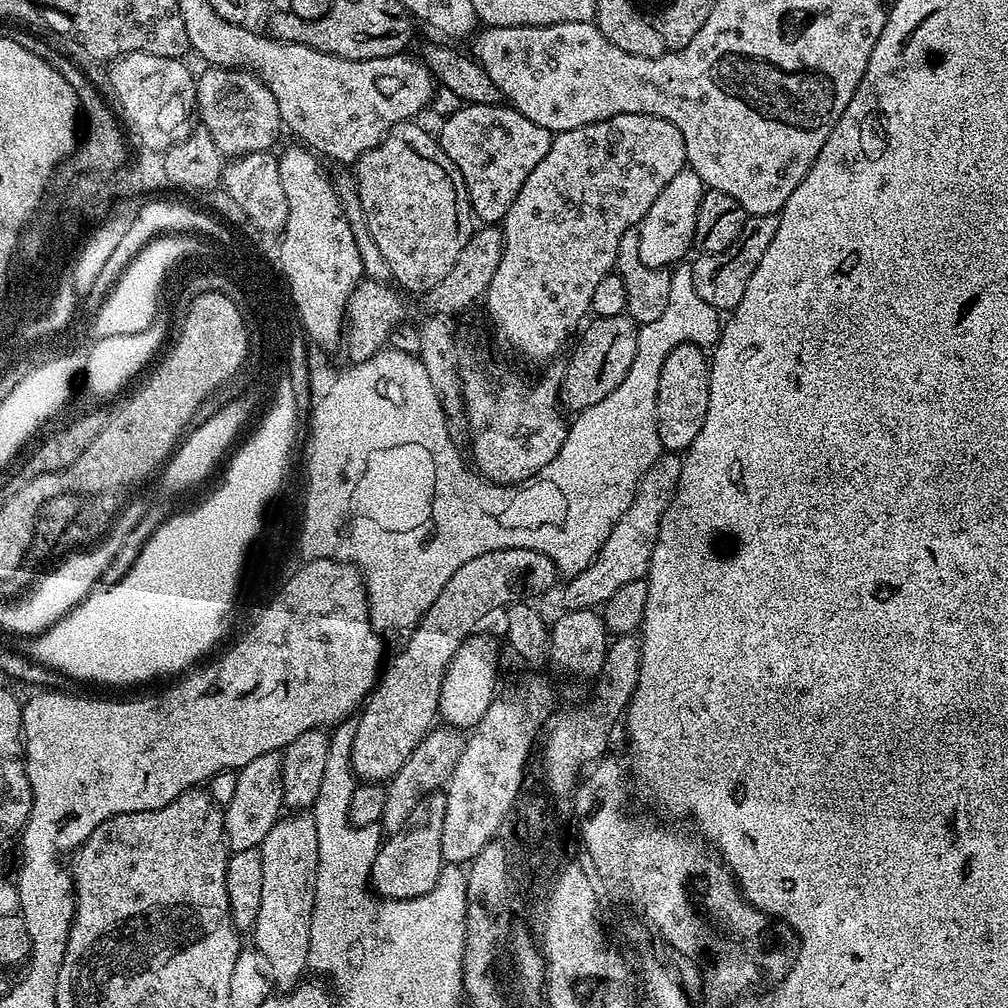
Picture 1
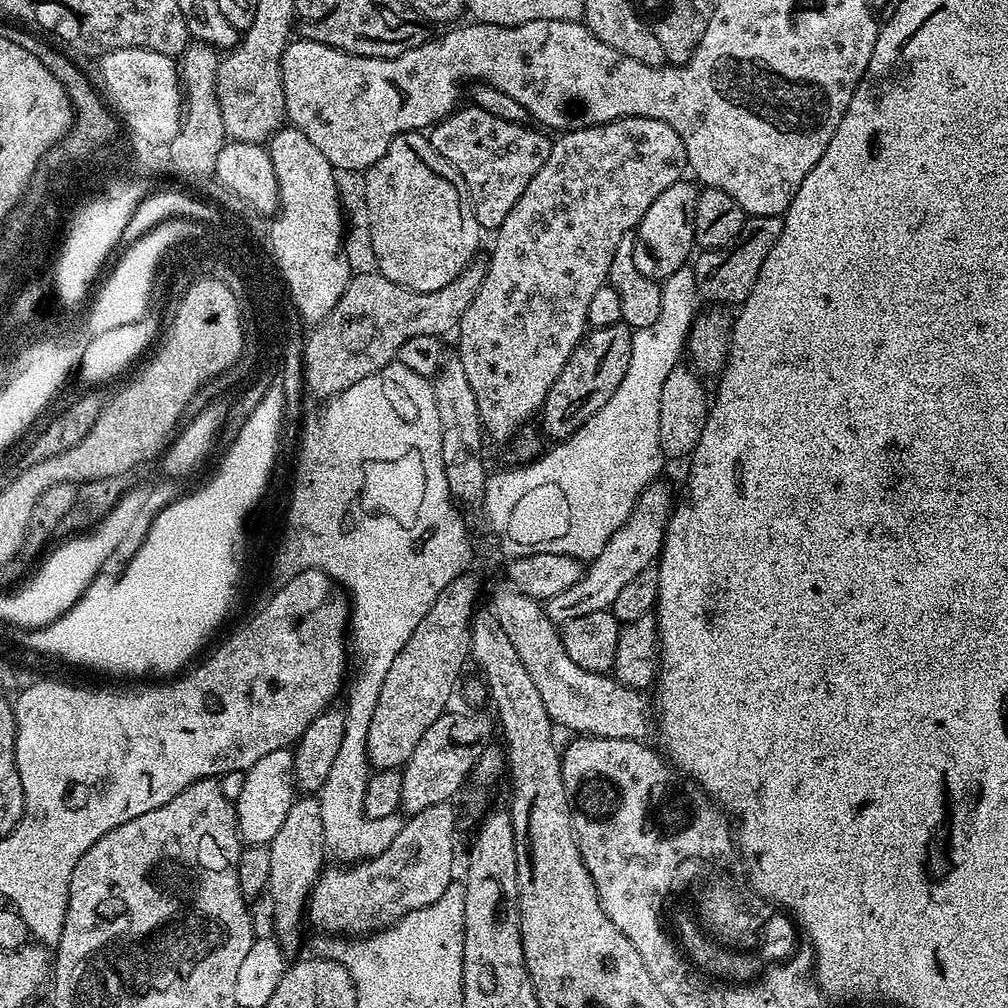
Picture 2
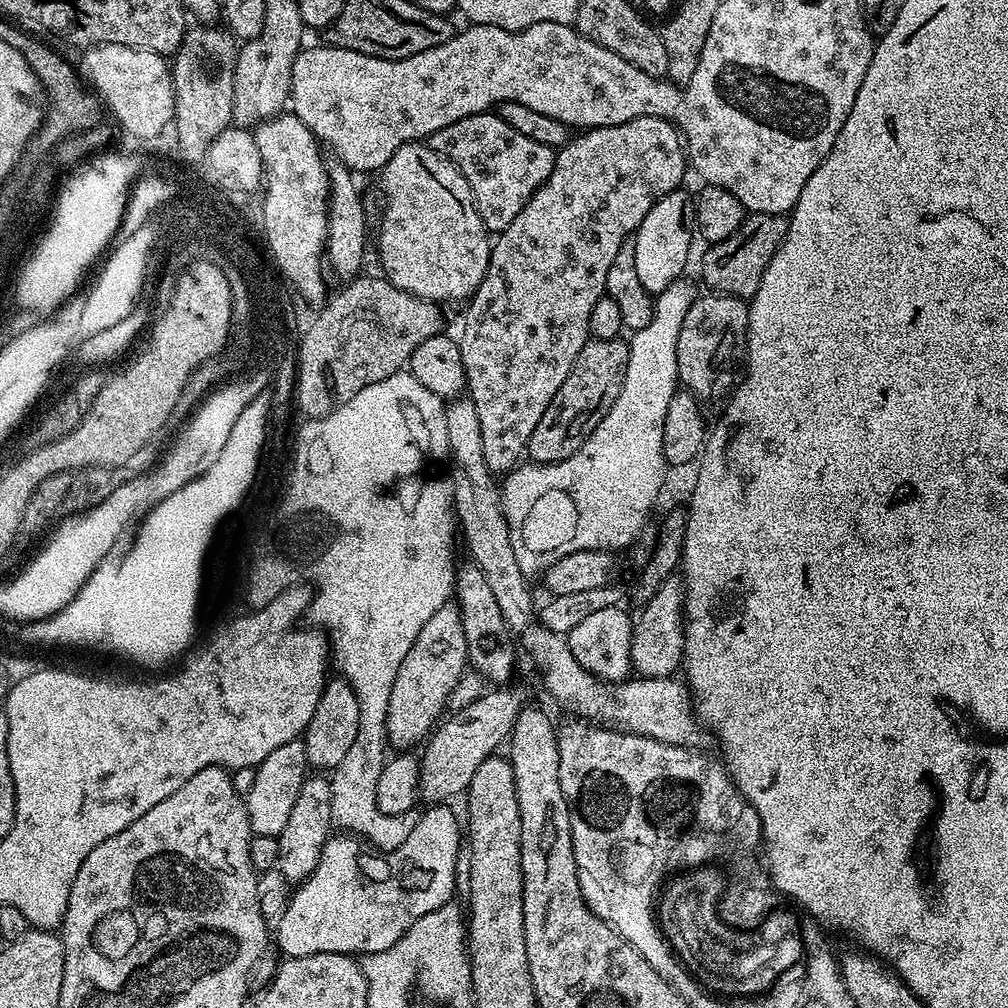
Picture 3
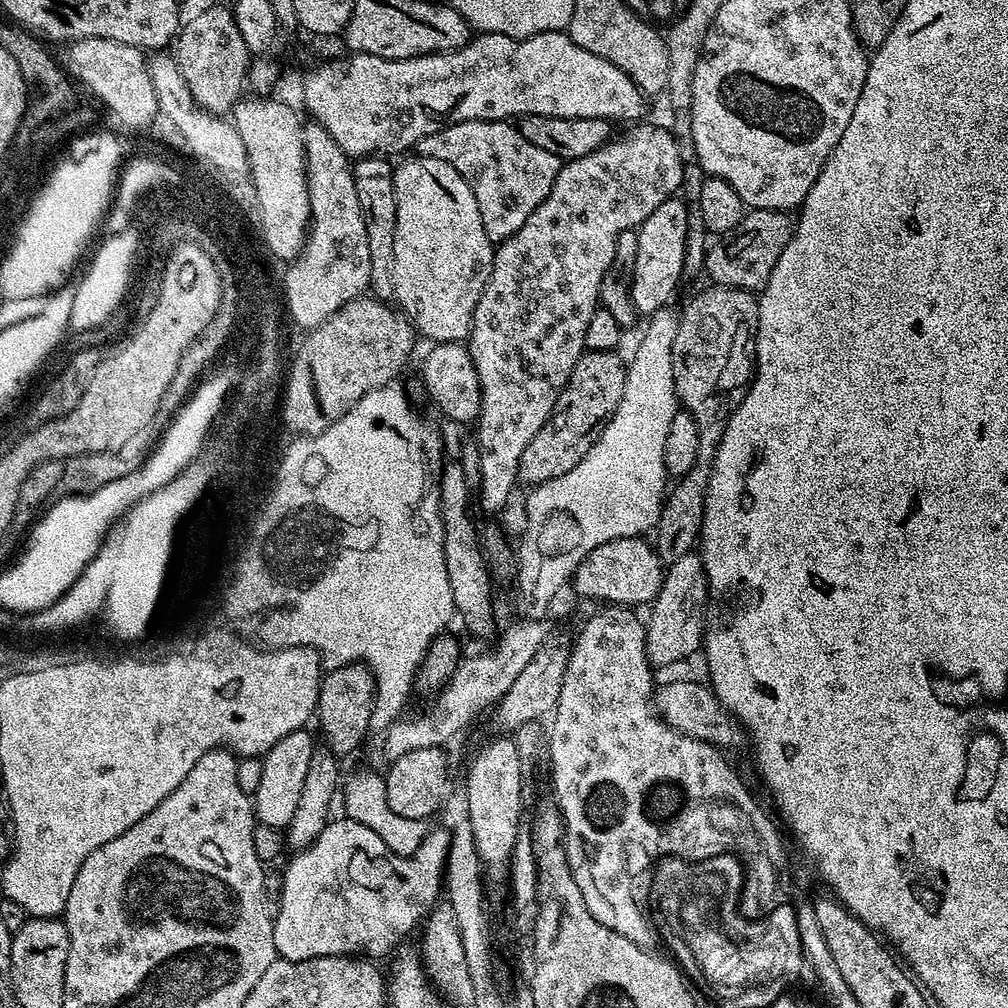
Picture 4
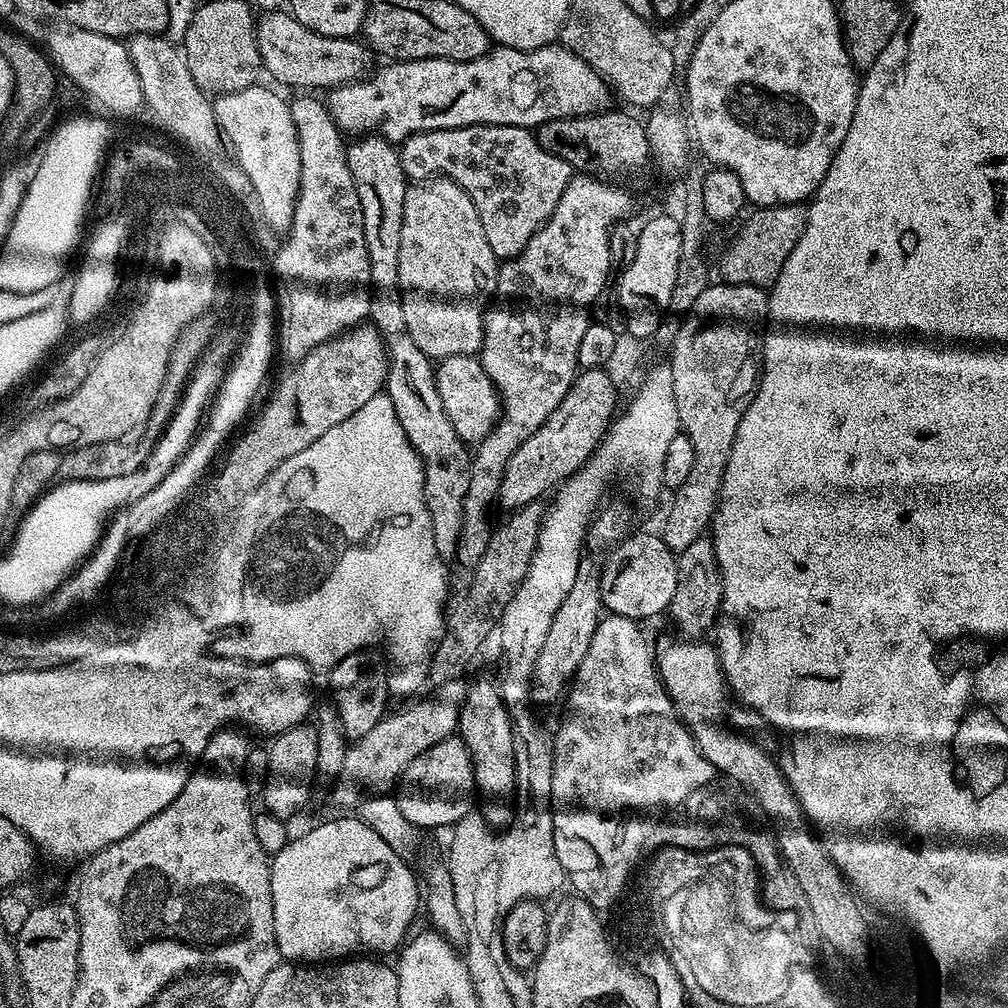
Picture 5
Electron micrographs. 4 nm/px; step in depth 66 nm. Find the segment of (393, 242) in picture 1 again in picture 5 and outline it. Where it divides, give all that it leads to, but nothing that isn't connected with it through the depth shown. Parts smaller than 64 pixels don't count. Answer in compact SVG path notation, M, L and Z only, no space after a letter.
M434 176L427 180L408 184L404 202L404 221L402 222L402 246L398 246L398 291L402 302L402 314L406 314L406 330L410 330L410 338L414 338L414 346L422 350L428 359L439 362L451 356L476 356L484 341L484 313L496 294L496 273L498 261L494 250L490 250L490 242L486 242L486 230L482 230L482 222L478 218L478 210L474 210L474 202L462 186L446 176Z

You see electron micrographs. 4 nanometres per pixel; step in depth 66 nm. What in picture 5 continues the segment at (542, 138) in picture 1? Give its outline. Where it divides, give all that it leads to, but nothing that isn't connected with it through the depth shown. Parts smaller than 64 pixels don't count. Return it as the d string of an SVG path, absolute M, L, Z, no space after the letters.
M475 124L450 130L430 130L416 132L399 145L400 161L405 177L419 182L434 176L446 176L454 181L474 202L482 230L486 230L486 242L494 250L497 261L503 262L519 256L520 251L530 242L530 238L554 214L554 206L562 198L566 186L572 180L574 170L562 158L550 154L536 140L535 131L518 126L498 126L497 124Z

